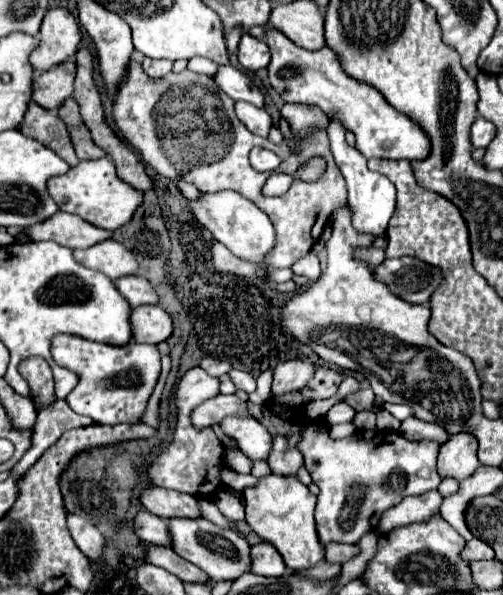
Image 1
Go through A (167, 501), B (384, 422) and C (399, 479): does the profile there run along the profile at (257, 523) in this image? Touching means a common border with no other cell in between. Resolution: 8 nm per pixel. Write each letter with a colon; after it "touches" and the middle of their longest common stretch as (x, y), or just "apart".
A: apart
B: apart
C: touches (315, 524)

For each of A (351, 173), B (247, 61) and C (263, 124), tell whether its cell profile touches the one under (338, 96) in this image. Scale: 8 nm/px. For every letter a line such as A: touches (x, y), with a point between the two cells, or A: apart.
A: touches (339, 119)
B: touches (269, 53)
C: apart

